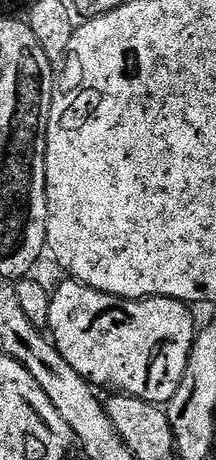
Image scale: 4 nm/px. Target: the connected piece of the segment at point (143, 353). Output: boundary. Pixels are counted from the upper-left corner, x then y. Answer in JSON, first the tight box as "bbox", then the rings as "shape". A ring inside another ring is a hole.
{"bbox":[48,278,196,406],"shape":[[[66,278],[66,281],[63,282],[62,285],[59,286],[58,289],[53,289],[52,295],[50,297],[50,319],[48,325],[48,332],[49,335],[52,337],[55,346],[58,348],[58,352],[64,358],[64,362],[68,362],[68,366],[72,366],[72,370],[76,370],[76,374],[80,374],[86,380],[90,381],[91,385],[99,386],[98,384],[103,384],[104,387],[110,388],[106,390],[113,390],[115,393],[118,394],[125,394],[127,396],[135,396],[136,398],[140,398],[144,402],[152,402],[153,404],[159,406],[166,406],[169,405],[169,400],[173,398],[174,395],[178,392],[178,387],[181,386],[182,382],[187,379],[186,377],[186,367],[189,364],[189,354],[193,350],[194,338],[196,335],[196,325],[194,326],[194,316],[190,312],[191,309],[187,307],[185,303],[181,300],[173,300],[172,298],[164,298],[163,296],[147,296],[144,300],[122,300],[118,296],[109,296],[108,294],[104,294],[100,290],[96,290],[95,288],[89,288],[87,284],[80,284],[77,280],[73,278]]]}

